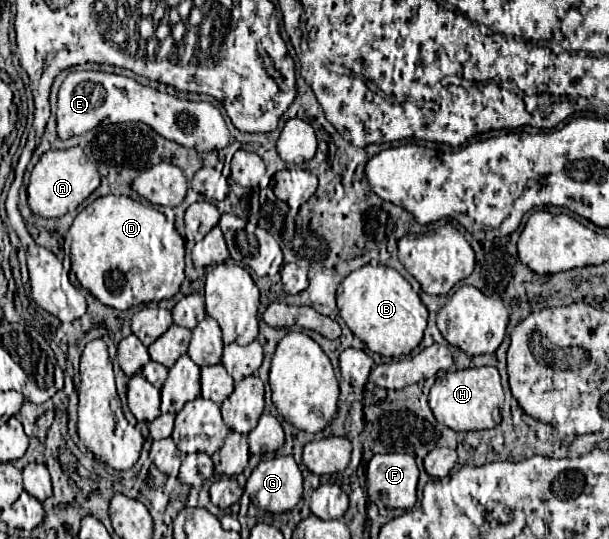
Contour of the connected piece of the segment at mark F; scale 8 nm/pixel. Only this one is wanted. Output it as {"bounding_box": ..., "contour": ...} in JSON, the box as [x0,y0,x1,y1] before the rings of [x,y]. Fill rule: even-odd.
{"bounding_box":[366,455,419,509],"contour":[[[375,455],[367,464],[366,489],[373,503],[387,509],[411,509],[417,503],[419,469],[411,455]]]}

